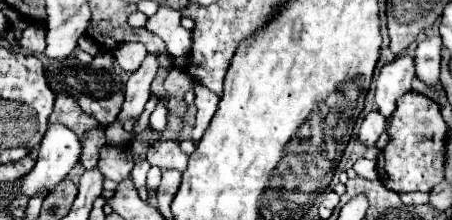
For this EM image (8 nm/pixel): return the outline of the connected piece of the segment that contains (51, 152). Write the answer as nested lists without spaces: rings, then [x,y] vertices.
[[[50,125],[38,149],[36,165],[20,179],[20,191],[32,199],[40,189],[52,191],[78,163],[82,143],[64,125]]]

